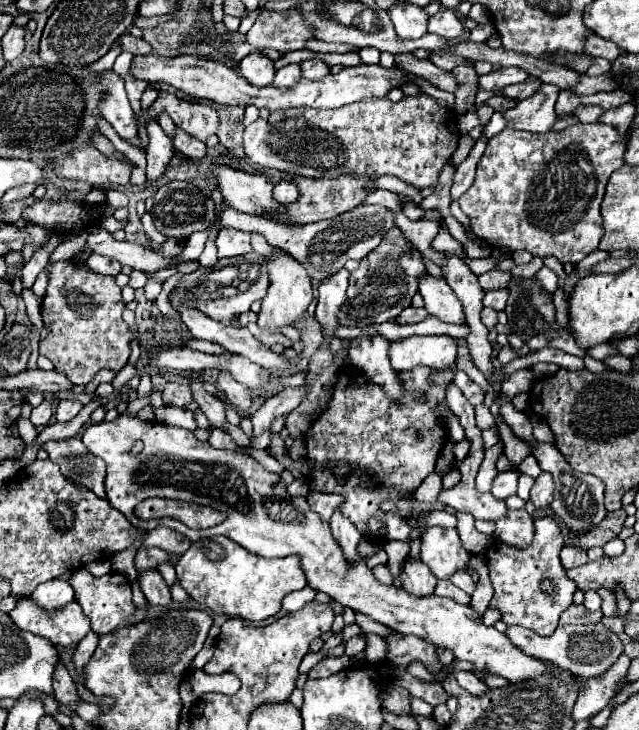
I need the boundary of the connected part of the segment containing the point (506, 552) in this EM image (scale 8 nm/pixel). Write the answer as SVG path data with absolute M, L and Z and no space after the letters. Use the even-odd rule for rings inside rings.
M536 518L534 520L534 542L528 548L514 548L502 542L492 542L486 552L486 562L490 570L490 580L494 586L494 598L490 608L498 608L502 612L502 620L508 626L524 626L540 636L548 636L556 630L560 614L572 606L572 598L576 592L576 584L566 576L566 570L560 564L560 550L564 548L564 536L554 518ZM550 578L554 582L554 592L544 594L540 590L540 582Z

